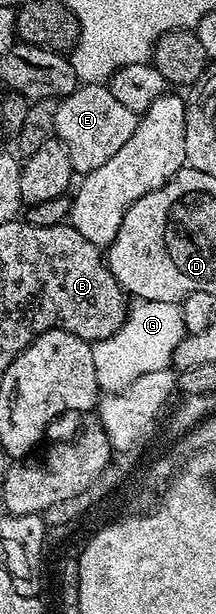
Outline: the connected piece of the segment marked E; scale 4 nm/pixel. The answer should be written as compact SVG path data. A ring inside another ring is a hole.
M81 84L58 103L53 131L69 155L74 173L84 174L99 170L123 147L123 142L135 134L138 119L138 113L127 110L105 84Z

